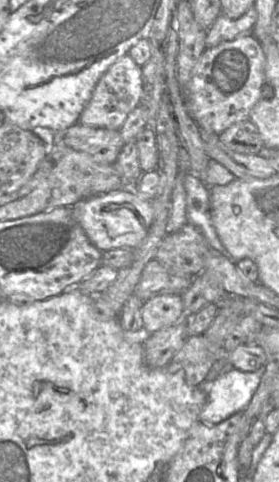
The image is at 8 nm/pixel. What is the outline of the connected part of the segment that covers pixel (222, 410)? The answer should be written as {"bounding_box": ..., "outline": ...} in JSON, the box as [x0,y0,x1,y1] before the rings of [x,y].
{"bounding_box":[199,367,262,424],"outline":[[[230,367],[206,385],[206,401],[199,419],[206,424],[220,423],[244,410],[262,378],[262,369],[252,372]]]}

